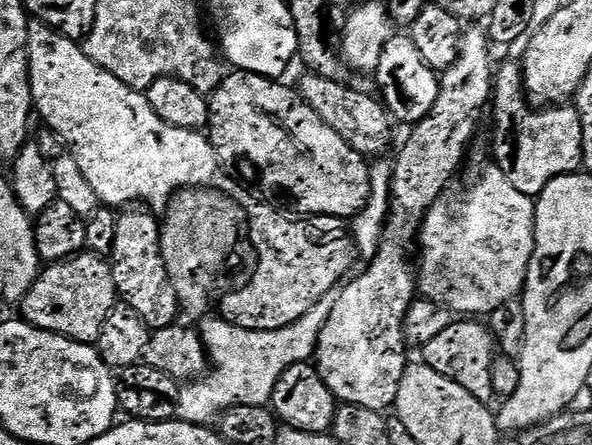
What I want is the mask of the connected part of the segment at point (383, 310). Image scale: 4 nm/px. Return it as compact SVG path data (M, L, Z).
M488 19L469 24L462 32L459 43L459 57L454 65L440 75L440 92L434 109L420 123L411 128L408 140L400 147L396 155L396 164L392 167L390 182L390 206L388 217L382 232L380 247L376 255L367 264L360 276L349 278L335 296L334 309L322 325L318 345L314 352L316 372L326 381L326 389L334 393L340 403L358 405L362 409L374 409L384 413L395 408L398 397L398 385L404 371L410 366L409 348L404 341L404 322L412 300L418 295L418 275L414 270L414 259L408 256L408 242L415 240L420 233L428 211L445 194L452 174L464 163L464 154L468 151L468 142L476 135L476 126L480 123L480 110L489 106L492 97L494 67L490 65L490 40L488 37Z

